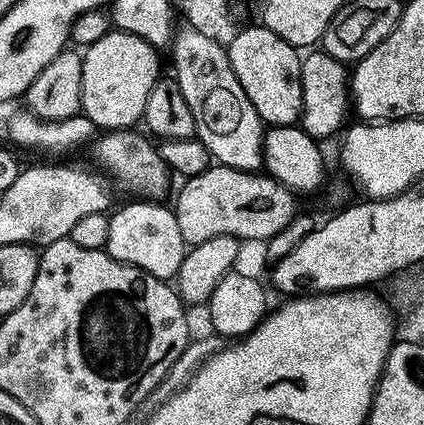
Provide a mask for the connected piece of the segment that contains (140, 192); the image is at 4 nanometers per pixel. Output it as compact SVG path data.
M121 129L101 134L91 144L92 155L97 163L95 166L114 183L116 181L117 188L120 186L122 190L129 191L132 194L129 196L139 197L144 201L167 200L168 190L171 189L174 179L173 172L159 156L157 144L147 134L139 135L138 132L136 129Z

